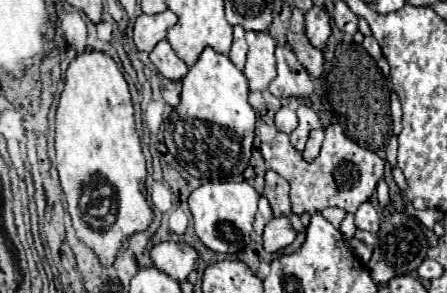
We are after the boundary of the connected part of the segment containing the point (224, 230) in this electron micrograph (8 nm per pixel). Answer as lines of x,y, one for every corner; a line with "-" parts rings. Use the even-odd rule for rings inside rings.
246,181
204,183
190,193
188,205
194,219
194,231
208,249
218,251
218,253
236,253
244,249
246,243
250,241
254,213
258,205
258,193

